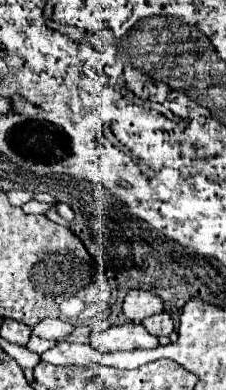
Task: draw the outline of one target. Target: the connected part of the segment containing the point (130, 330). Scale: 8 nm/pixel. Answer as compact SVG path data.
M125 323L109 327L107 331L93 331L89 335L89 345L99 351L133 351L133 349L151 349L153 335L139 323Z

